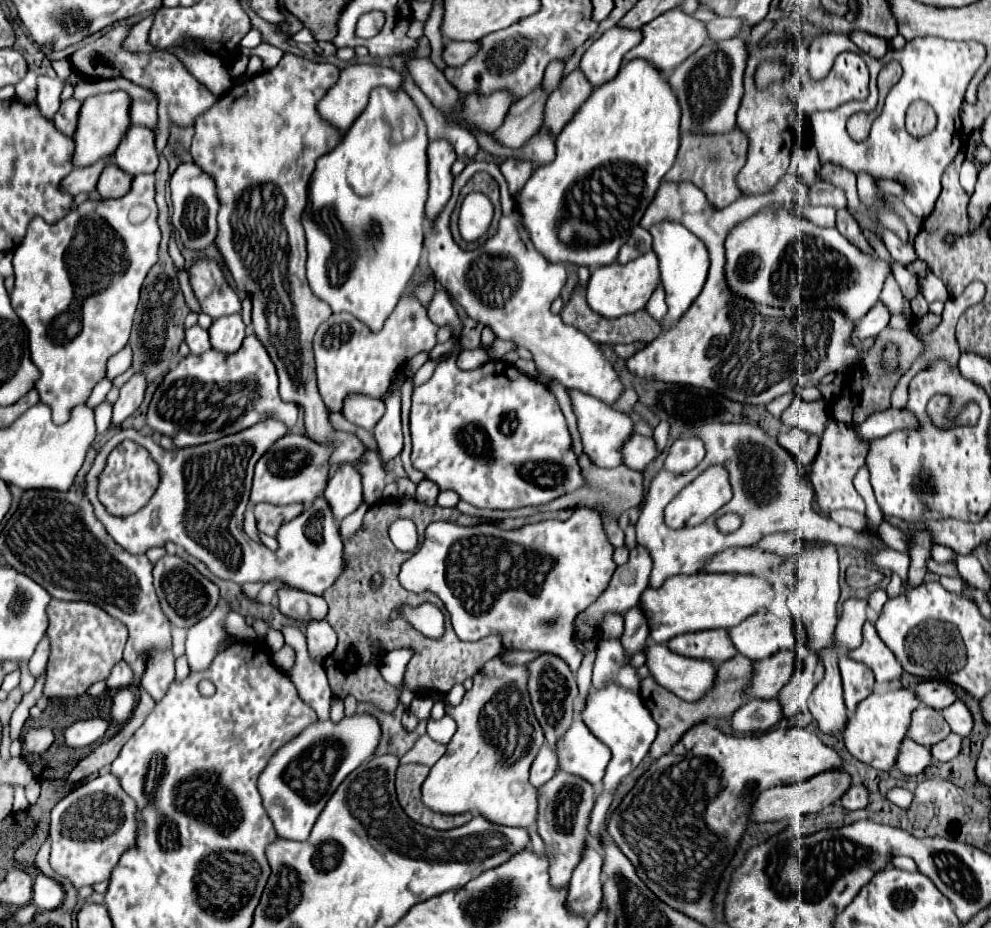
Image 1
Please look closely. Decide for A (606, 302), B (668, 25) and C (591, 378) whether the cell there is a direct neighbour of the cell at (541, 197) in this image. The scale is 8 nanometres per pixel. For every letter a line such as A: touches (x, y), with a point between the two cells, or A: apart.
A: touches (603, 265)
B: touches (648, 63)
C: touches (530, 239)

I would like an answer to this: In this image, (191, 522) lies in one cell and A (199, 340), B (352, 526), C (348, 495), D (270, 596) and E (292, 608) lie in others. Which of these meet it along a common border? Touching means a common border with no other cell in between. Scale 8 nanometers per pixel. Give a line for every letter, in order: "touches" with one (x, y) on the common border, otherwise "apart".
A: apart
B: touches (339, 533)
C: touches (330, 509)
D: touches (276, 581)
E: touches (301, 590)

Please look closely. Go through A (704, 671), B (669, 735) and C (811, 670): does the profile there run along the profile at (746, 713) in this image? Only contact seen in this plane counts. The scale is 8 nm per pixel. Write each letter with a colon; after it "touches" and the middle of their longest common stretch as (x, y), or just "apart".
A: apart
B: touches (737, 707)
C: touches (779, 707)

